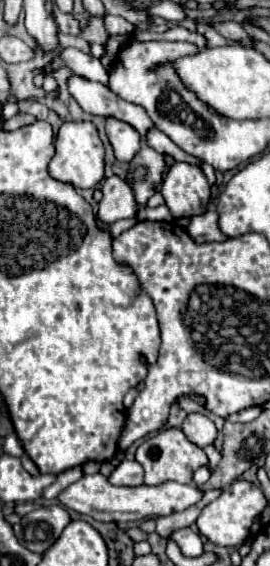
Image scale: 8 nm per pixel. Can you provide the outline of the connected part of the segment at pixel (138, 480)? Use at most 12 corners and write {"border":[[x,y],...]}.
{"border":[[121,461],[109,481],[121,487],[143,485],[143,467]]}

